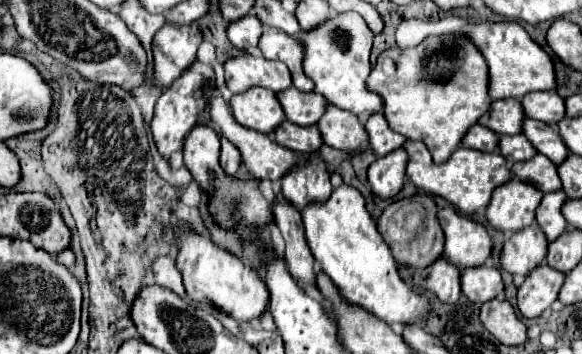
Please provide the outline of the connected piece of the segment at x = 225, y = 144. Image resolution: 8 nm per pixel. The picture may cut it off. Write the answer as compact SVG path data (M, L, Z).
M220 136L220 142L222 142L222 148L220 148L220 164L222 164L222 168L224 168L226 174L236 174L240 162L242 162L240 150L230 140L226 140L224 136Z

